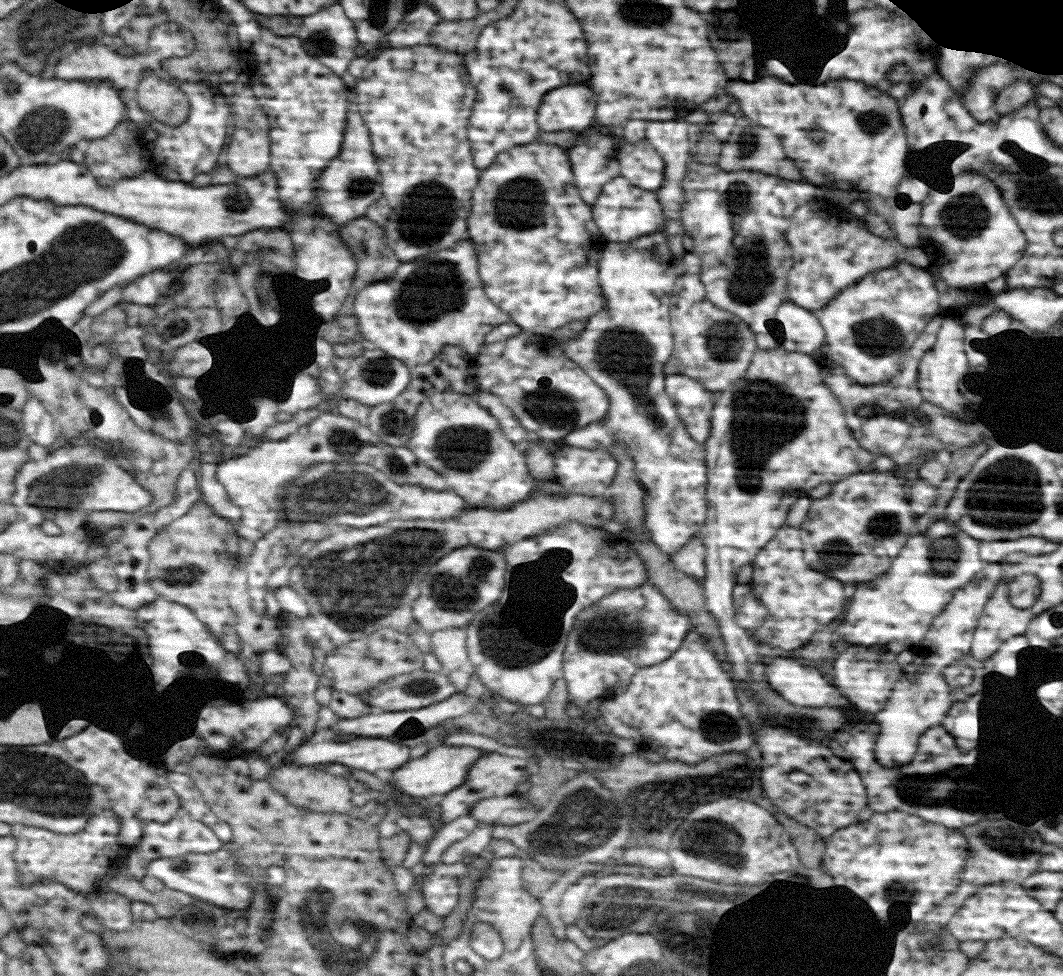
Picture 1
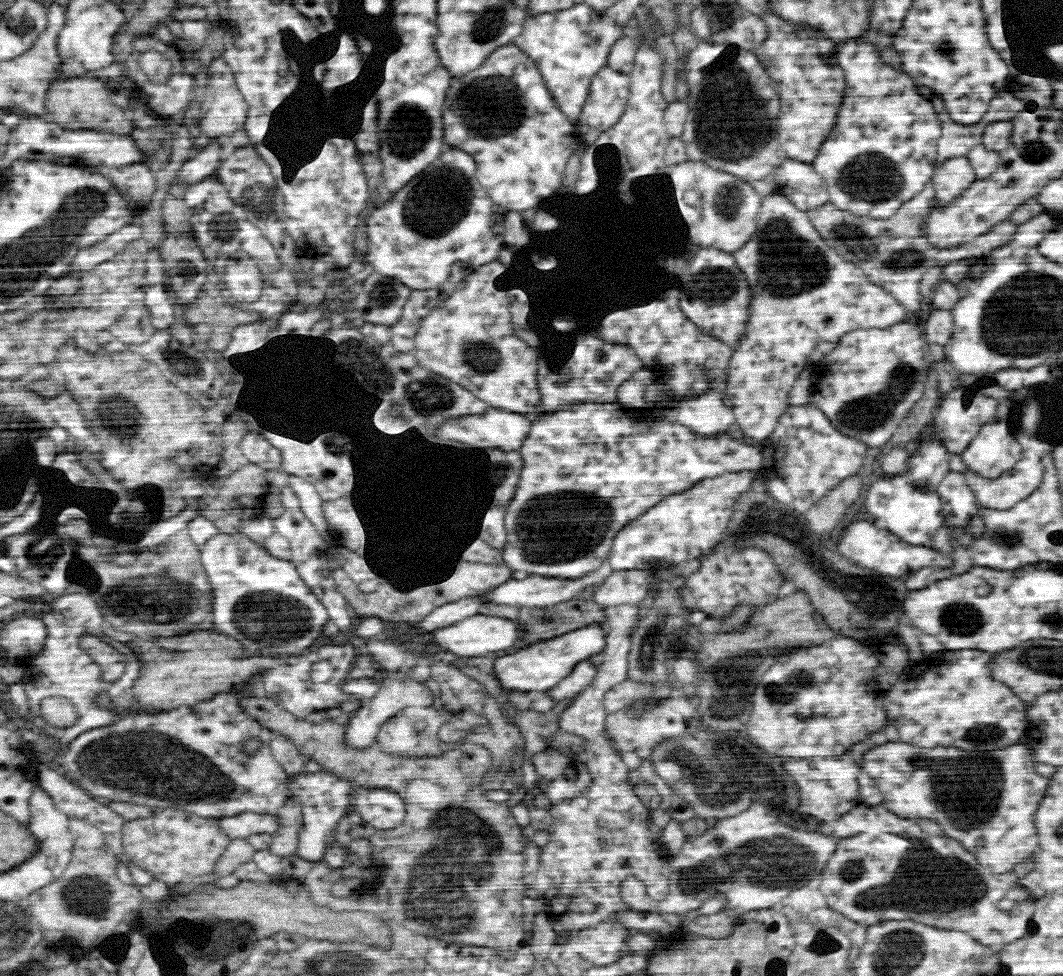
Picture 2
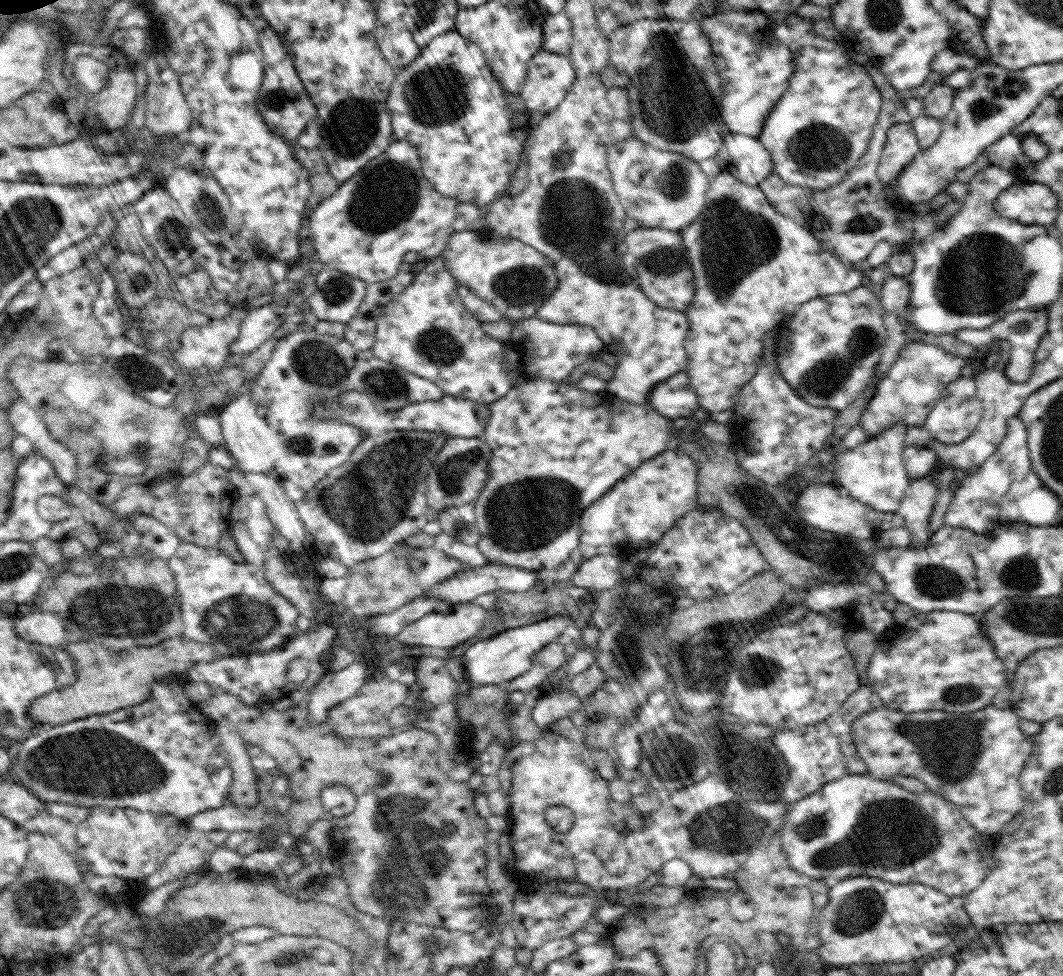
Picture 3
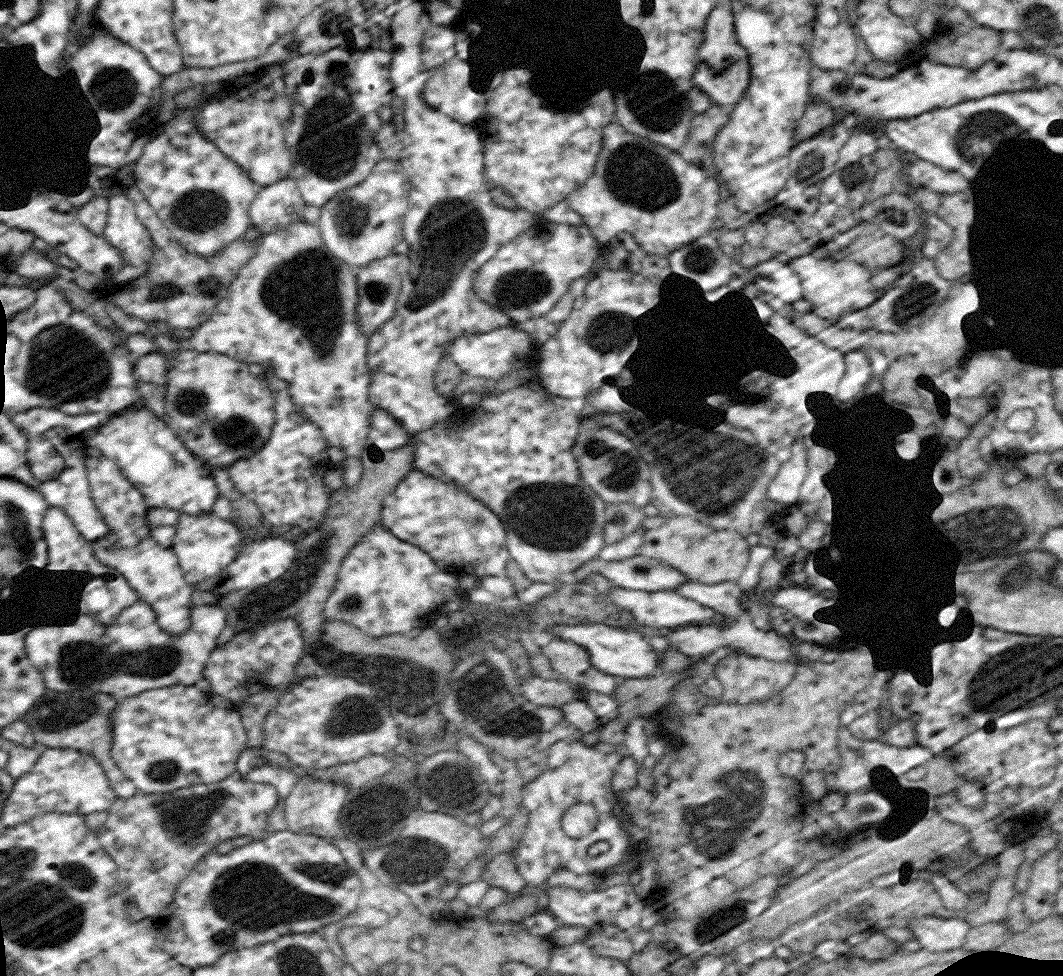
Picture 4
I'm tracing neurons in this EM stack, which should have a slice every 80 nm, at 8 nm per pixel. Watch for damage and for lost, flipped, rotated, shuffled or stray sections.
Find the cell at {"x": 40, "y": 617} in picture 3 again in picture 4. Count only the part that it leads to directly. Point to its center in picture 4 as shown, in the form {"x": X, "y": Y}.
{"x": 1061, "y": 541}

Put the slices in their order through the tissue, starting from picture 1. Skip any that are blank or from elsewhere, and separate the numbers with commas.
1, 4, 3, 2

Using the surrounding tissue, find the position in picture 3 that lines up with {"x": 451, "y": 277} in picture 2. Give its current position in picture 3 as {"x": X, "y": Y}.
{"x": 402, "y": 270}

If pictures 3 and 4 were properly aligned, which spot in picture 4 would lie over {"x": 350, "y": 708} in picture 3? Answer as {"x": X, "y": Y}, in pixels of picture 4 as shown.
{"x": 765, "y": 672}

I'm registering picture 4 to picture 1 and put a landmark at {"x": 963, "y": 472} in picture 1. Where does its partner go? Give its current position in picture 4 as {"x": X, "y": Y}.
{"x": 109, "y": 346}

